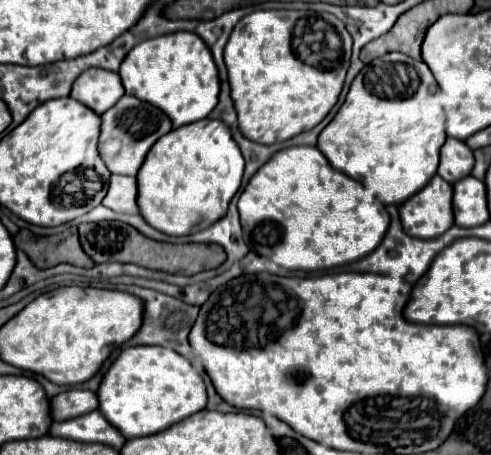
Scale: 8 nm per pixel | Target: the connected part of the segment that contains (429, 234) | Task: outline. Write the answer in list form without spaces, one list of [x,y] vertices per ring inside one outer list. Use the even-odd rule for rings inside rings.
[[[435,175],[417,195],[399,207],[405,233],[421,239],[433,239],[445,233],[453,225],[451,197],[453,187]]]

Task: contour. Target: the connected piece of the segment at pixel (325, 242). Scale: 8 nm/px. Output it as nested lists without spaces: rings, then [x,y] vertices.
[[[317,147],[277,151],[239,197],[247,245],[289,271],[323,271],[353,263],[377,247],[389,227],[389,213],[371,189],[331,167]]]

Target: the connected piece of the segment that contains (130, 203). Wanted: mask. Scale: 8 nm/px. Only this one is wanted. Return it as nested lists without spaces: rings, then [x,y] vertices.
[[[111,173],[103,205],[117,213],[137,213],[136,175]]]

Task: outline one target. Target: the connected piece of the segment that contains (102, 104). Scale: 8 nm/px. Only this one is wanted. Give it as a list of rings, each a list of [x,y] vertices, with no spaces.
[[[89,69],[75,79],[71,97],[93,109],[97,115],[103,115],[123,97],[123,93],[125,91],[117,73]]]

